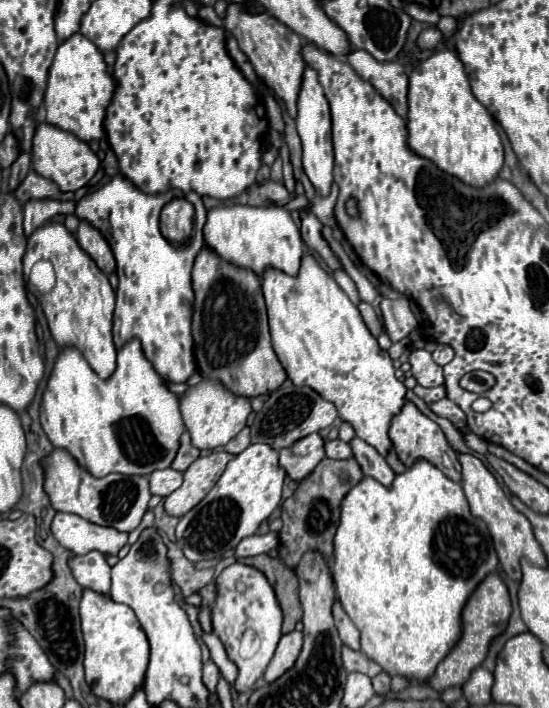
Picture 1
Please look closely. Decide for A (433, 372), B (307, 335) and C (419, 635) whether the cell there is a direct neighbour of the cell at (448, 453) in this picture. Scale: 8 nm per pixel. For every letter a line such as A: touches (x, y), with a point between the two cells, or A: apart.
A: apart
B: touches (390, 424)
C: touches (437, 468)

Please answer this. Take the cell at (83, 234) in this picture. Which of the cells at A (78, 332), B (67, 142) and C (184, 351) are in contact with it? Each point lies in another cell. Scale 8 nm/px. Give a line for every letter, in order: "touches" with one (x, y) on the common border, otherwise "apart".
A: touches (89, 256)
B: apart
C: touches (95, 228)

